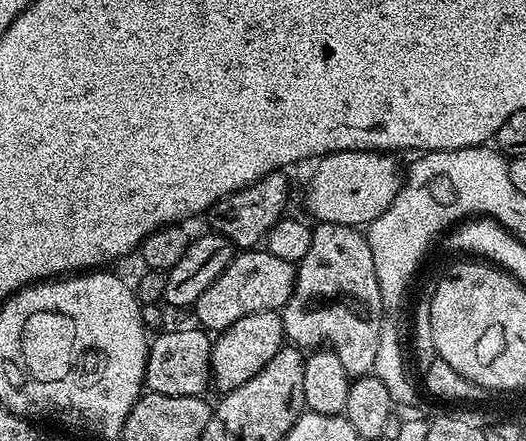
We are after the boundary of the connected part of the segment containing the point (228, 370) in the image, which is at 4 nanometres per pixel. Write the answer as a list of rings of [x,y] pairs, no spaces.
[[[262,310],[243,316],[236,323],[230,324],[227,330],[219,331],[218,337],[212,343],[211,381],[220,392],[246,384],[246,380],[254,377],[263,366],[270,364],[270,360],[285,342],[284,320],[277,311]]]

